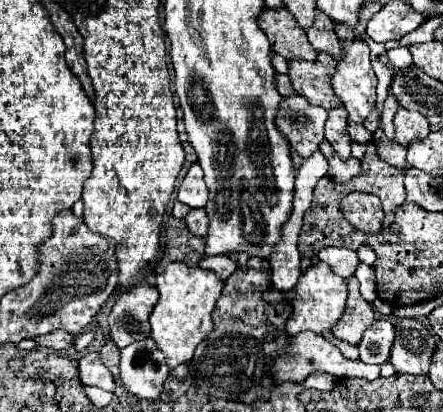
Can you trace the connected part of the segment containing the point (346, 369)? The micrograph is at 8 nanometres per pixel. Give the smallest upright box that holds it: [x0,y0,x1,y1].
[275,332,379,382]

